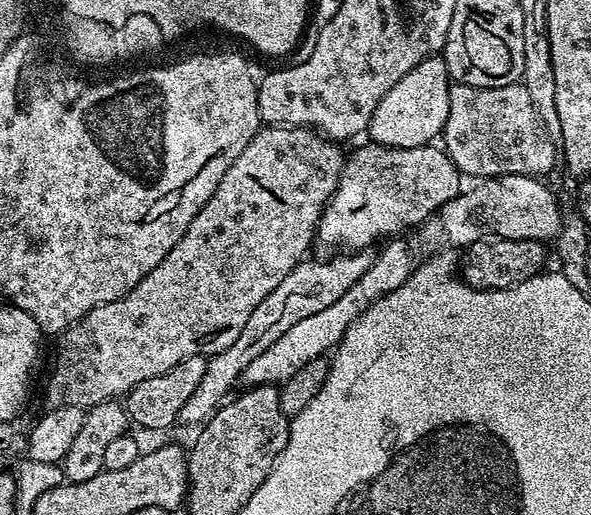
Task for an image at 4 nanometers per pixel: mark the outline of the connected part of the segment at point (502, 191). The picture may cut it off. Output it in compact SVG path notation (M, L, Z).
M500 175L497 179L482 179L473 182L473 187L461 190L438 212L440 235L452 247L463 249L474 241L483 239L539 239L555 240L560 229L562 207L556 204L544 181L530 175Z

